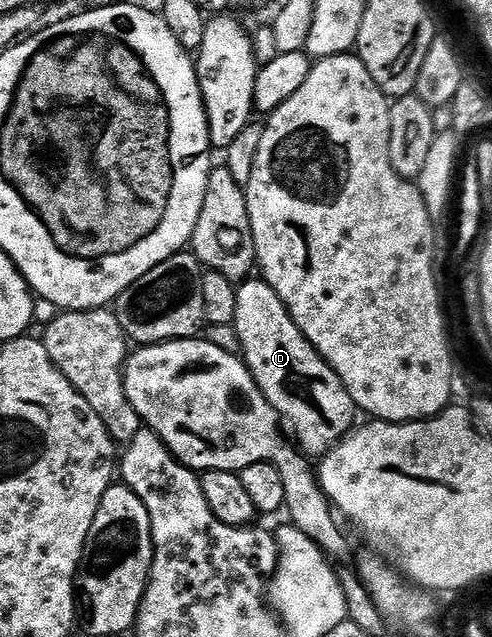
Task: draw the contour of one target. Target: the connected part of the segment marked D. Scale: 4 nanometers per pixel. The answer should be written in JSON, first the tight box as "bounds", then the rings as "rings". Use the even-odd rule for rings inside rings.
{"bounds":[234,277,359,457],"rings":[[[250,277],[238,286],[237,308],[235,309],[234,329],[237,331],[237,345],[240,358],[245,361],[245,368],[251,373],[255,385],[271,401],[271,405],[276,409],[278,416],[283,420],[284,426],[293,430],[293,435],[297,438],[296,446],[300,448],[306,456],[320,457],[340,443],[350,431],[354,430],[359,412],[351,393],[343,385],[343,381],[323,361],[323,357],[303,337],[299,325],[287,313],[287,305],[279,301],[279,293],[267,285],[267,281],[260,277]]]}

